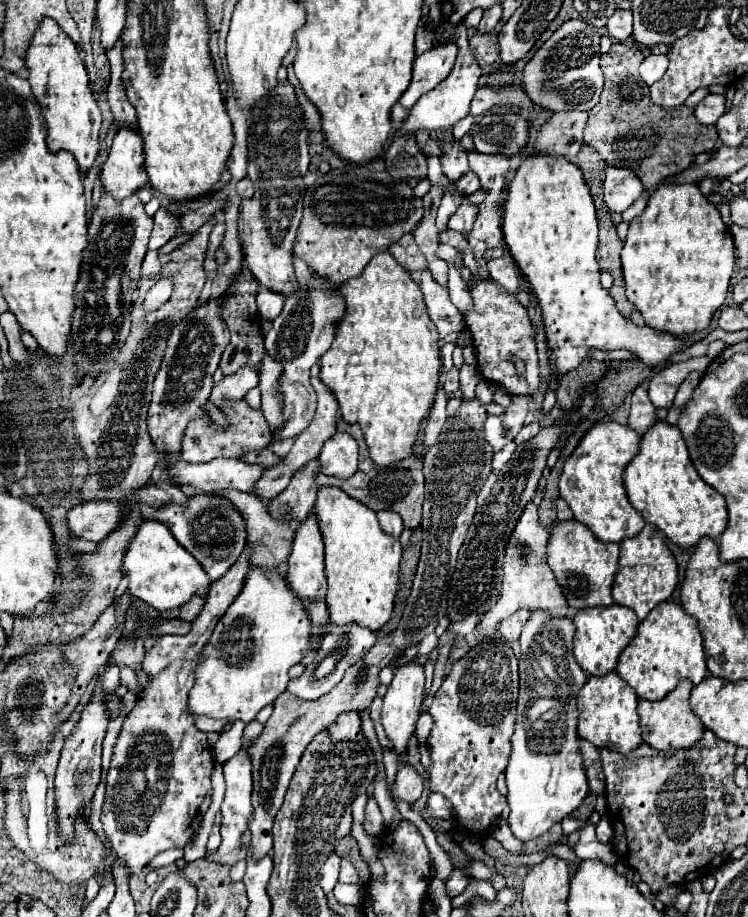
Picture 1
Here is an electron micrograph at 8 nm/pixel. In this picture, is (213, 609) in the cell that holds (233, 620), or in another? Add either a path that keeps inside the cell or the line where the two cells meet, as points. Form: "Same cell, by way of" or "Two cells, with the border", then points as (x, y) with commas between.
Two cells, with the border (198, 663), (200, 653), (210, 640), (215, 624), (224, 616), (224, 613), (234, 602), (234, 599), (240, 594), (250, 567)

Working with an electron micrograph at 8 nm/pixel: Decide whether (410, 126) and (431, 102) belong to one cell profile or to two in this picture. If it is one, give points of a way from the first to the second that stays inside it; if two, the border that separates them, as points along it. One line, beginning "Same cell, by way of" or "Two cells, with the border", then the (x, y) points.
Same cell, by way of (422, 116)

